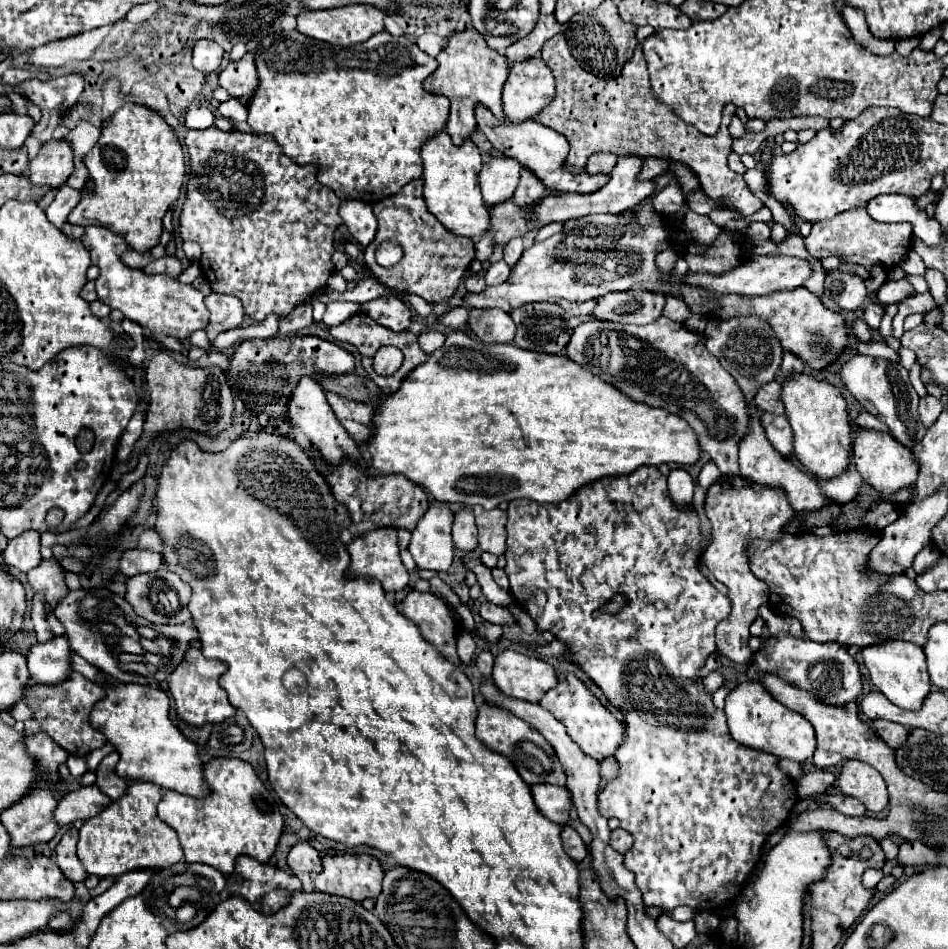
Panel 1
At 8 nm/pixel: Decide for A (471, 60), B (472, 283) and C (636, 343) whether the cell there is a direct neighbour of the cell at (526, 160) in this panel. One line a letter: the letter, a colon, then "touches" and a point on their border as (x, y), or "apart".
A: touches (490, 111)
B: apart
C: apart

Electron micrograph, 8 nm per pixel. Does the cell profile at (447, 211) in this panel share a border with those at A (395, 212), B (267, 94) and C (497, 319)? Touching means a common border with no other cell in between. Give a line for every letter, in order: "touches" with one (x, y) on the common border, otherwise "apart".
A: touches (443, 224)
B: touches (421, 149)
C: apart

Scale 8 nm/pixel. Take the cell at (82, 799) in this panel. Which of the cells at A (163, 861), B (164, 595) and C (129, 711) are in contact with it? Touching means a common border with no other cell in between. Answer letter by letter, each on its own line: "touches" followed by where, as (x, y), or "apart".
A: touches (98, 812)
B: apart
C: apart

